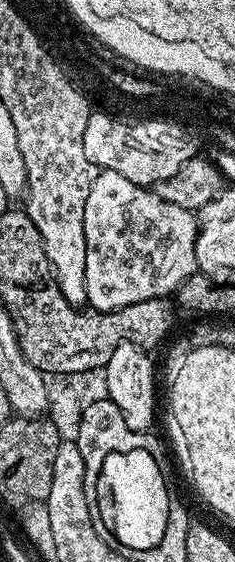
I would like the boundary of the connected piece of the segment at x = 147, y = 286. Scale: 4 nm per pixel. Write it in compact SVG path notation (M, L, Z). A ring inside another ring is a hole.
M99 170L92 189L88 189L88 201L84 201L87 304L95 311L115 311L140 301L173 296L179 285L198 271L194 250L199 226L195 212L164 201L157 190L136 185L121 173Z

